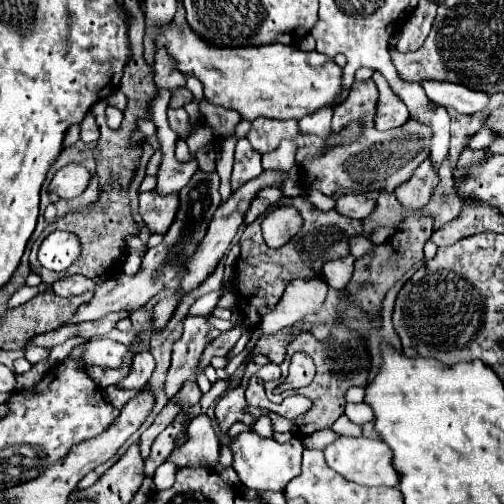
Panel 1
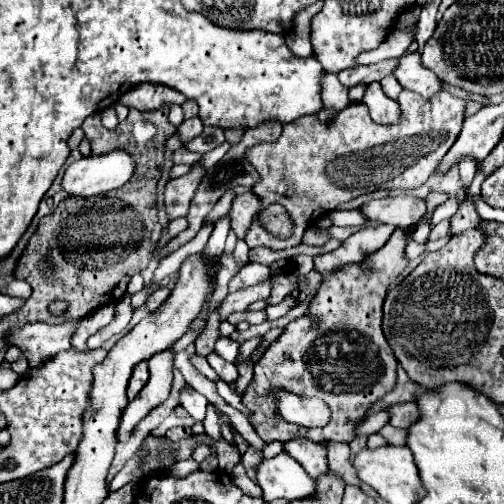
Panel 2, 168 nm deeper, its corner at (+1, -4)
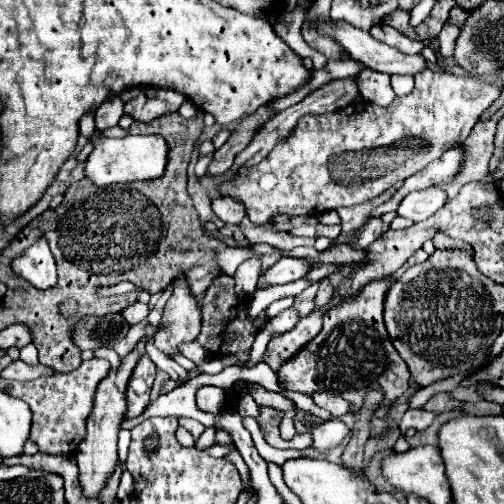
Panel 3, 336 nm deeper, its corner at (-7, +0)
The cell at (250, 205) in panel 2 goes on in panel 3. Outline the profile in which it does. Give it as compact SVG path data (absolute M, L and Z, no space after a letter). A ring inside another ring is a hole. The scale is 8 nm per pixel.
M228 196L212 200L212 210L224 224L240 224L242 218L246 216L244 204L240 204L238 200L232 200Z

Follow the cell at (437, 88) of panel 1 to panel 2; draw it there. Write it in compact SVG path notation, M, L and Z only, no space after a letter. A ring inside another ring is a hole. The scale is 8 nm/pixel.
M404 54L398 58L394 68L394 78L402 84L402 88L418 92L424 98L432 98L440 88L440 80L430 72L422 60L420 54Z

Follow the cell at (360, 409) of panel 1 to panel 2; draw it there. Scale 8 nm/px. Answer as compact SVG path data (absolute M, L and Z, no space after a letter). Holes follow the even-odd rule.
M378 412L374 416L368 416L368 418L364 418L360 422L360 428L356 428L356 434L368 434L370 436L374 432L380 432L380 428L384 424L388 424L388 420L390 420L390 414L388 412Z

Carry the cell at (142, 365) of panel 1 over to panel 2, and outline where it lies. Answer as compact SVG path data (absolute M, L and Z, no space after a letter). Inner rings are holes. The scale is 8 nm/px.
M140 362L134 368L132 378L130 378L130 384L128 384L128 400L132 400L146 382L148 382L148 362Z

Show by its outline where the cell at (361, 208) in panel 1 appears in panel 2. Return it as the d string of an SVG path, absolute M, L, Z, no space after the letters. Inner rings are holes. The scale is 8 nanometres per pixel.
M400 194L382 200L372 200L362 206L362 212L370 218L370 224L384 222L396 228L408 228L422 220L422 216L426 214L426 204L422 198Z

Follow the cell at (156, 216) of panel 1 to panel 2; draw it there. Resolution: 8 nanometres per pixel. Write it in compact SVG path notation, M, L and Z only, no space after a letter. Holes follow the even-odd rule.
M196 162L186 176L180 176L180 178L174 178L168 182L168 186L164 190L164 202L166 202L166 212L172 220L188 214L188 206L190 206L194 192L198 188L198 184L202 182L202 178L204 178L204 168L202 168L202 164Z

